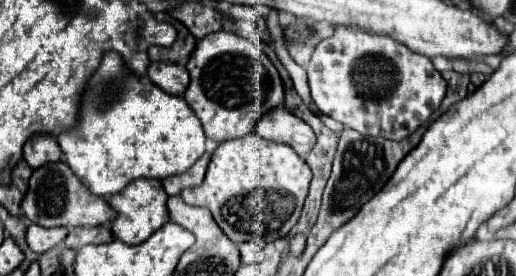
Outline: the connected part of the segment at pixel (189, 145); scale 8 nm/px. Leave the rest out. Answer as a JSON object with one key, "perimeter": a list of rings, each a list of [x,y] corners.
{"perimeter":[[[105,53],[101,69],[97,69],[83,91],[79,125],[71,131],[63,131],[63,135],[57,137],[57,143],[65,153],[65,163],[97,197],[115,195],[139,177],[161,181],[165,177],[185,173],[205,153],[203,127],[199,125],[195,113],[191,113],[187,101],[183,101],[183,97],[171,97],[147,77],[131,73],[117,53]]]}

